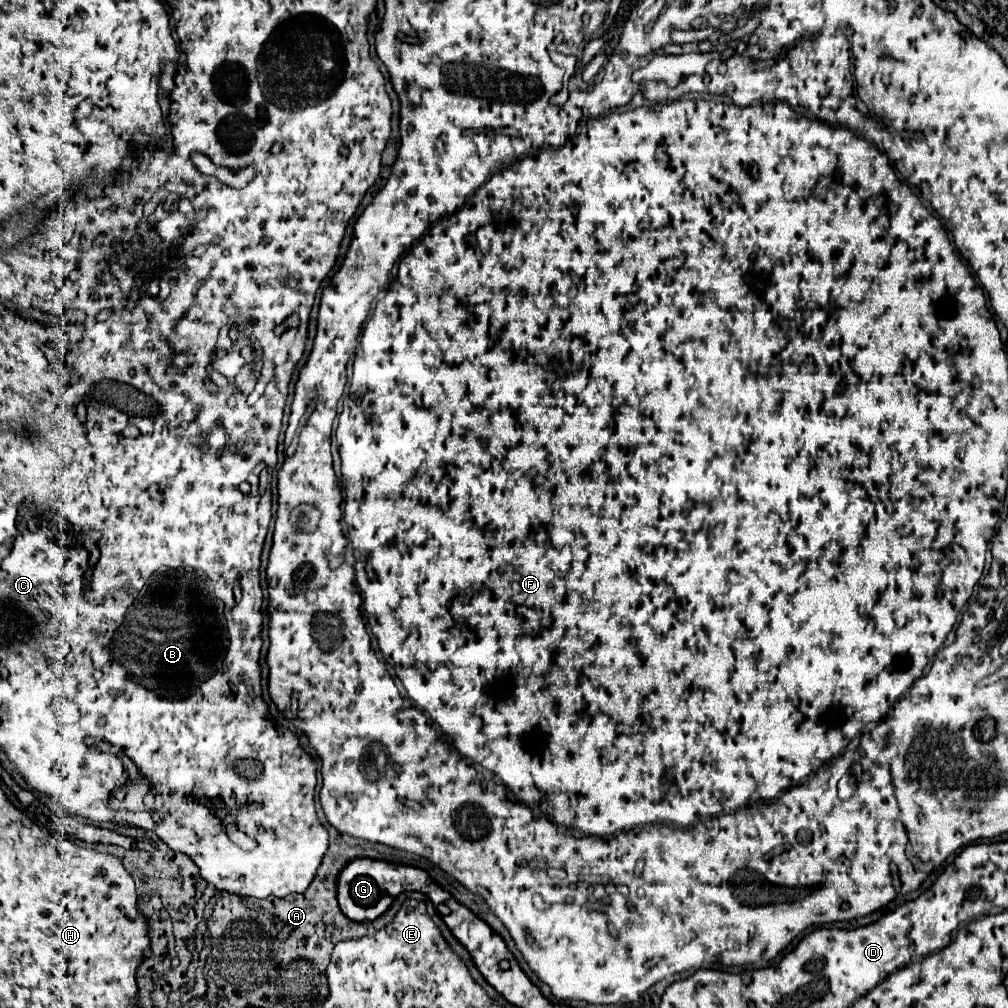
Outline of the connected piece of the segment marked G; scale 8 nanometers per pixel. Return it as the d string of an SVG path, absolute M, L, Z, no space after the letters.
M371 858L349 860L341 868L341 874L337 878L337 900L339 900L341 912L349 920L355 920L355 922L379 918L391 906L393 898L405 890L419 890L419 892L431 896L431 894L437 894L437 884L421 868L393 864L393 862L385 862L385 860L371 860Z

